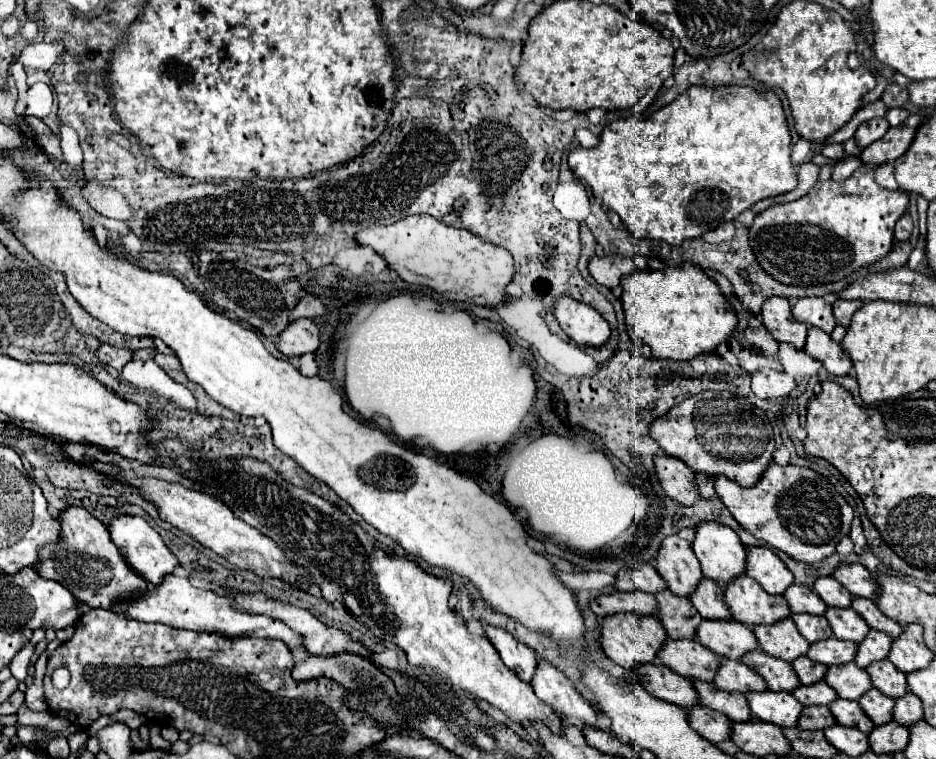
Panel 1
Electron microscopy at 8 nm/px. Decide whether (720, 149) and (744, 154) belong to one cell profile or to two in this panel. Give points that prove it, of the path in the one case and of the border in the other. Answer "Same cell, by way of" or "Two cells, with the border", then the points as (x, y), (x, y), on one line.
Same cell, by way of (731, 151)

